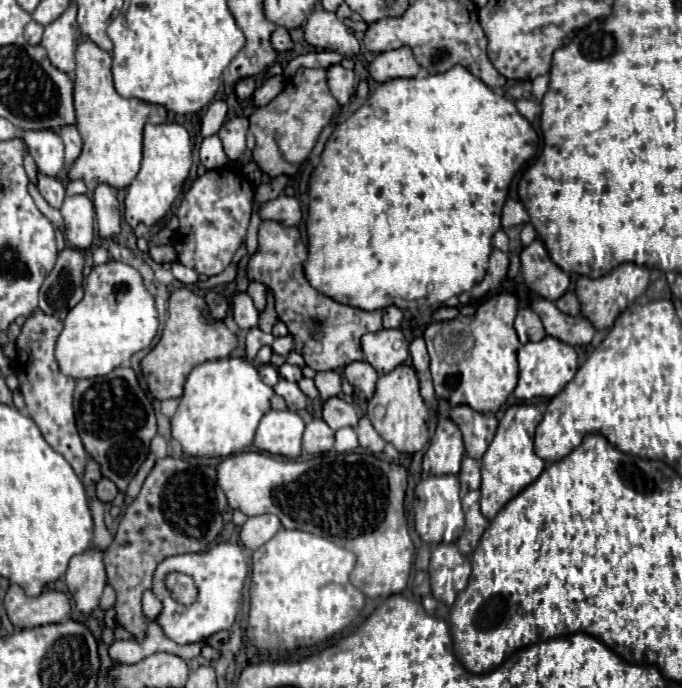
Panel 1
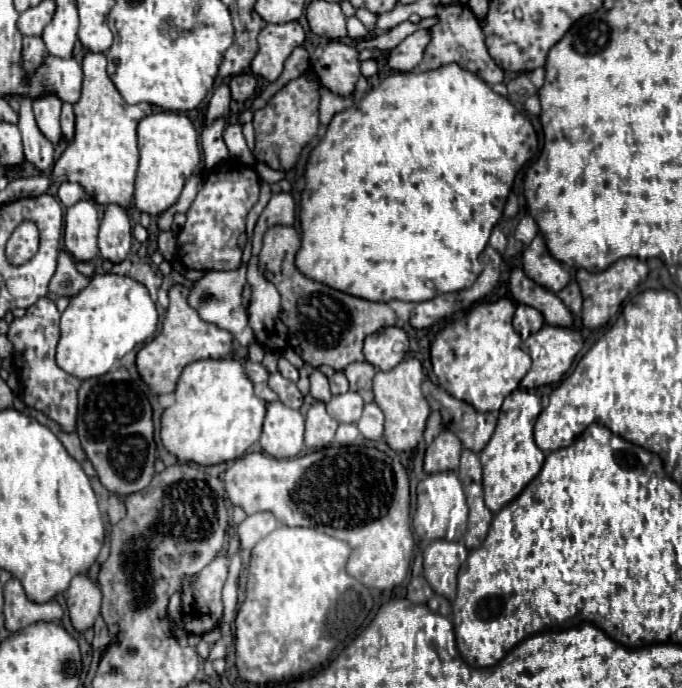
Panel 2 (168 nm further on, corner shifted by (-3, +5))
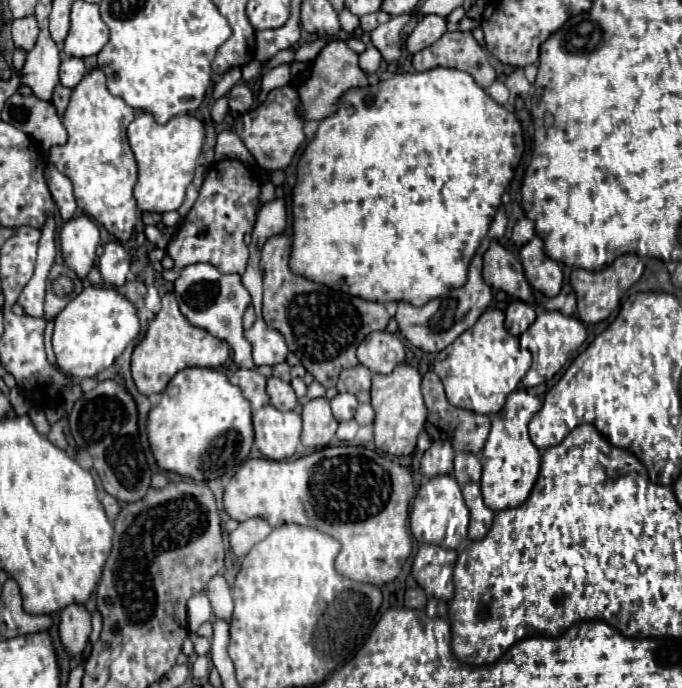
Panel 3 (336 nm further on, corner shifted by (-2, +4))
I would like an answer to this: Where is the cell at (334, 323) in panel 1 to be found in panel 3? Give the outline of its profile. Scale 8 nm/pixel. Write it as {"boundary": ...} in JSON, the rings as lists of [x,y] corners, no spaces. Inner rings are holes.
{"boundary":[[[276,235],[262,247],[260,267],[264,273],[264,321],[268,327],[284,335],[288,349],[302,361],[306,371],[312,373],[318,383],[324,387],[336,387],[340,371],[358,365],[356,347],[372,331],[384,331],[390,315],[382,303],[352,297],[294,275],[288,267],[288,257],[290,239],[286,235]]]}

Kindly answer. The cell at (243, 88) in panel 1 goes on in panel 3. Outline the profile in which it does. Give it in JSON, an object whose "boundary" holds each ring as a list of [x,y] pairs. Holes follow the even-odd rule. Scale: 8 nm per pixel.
{"boundary":[[[246,85],[232,87],[232,91],[228,93],[228,99],[230,99],[230,109],[234,113],[246,113],[248,109],[252,109],[252,103],[254,103],[252,91]]]}

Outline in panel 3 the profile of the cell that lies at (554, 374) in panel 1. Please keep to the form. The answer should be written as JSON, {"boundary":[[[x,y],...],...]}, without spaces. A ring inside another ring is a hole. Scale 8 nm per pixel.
{"boundary":[[[542,311],[542,313],[538,313],[538,317],[530,325],[530,329],[525,331],[519,339],[520,346],[527,348],[532,354],[532,365],[522,379],[522,385],[534,387],[534,385],[540,385],[540,383],[552,379],[568,363],[570,353],[576,351],[586,341],[586,329],[584,329],[582,321],[576,317],[562,315],[560,311]]]}

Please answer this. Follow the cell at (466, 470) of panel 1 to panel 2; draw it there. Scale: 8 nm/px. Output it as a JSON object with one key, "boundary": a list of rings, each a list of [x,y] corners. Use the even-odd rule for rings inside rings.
{"boundary":[[[463,450],[461,454],[461,468],[459,468],[459,478],[463,484],[469,482],[481,482],[481,462],[479,456],[471,450]]]}

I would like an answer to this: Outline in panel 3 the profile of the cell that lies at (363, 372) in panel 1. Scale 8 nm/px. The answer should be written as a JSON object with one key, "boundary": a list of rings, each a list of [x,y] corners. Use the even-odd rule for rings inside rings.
{"boundary":[[[364,365],[344,369],[340,373],[336,389],[340,393],[352,393],[360,403],[370,403],[370,377],[372,373]]]}

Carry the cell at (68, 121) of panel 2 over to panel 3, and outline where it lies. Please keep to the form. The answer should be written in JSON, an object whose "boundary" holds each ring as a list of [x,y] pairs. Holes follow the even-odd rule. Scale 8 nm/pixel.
{"boundary":[[[60,83],[56,85],[54,95],[52,95],[52,103],[58,109],[58,115],[64,115],[66,107],[68,107],[68,101],[70,101],[70,93],[72,93],[72,89],[68,89],[68,87],[60,85]]]}

